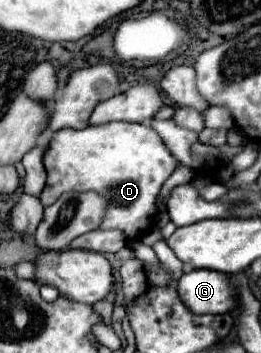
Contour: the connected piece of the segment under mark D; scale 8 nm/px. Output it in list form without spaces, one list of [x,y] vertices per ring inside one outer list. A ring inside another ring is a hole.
[[[109,122],[103,126],[87,126],[83,130],[63,128],[53,132],[51,142],[45,150],[43,164],[47,170],[47,184],[41,192],[41,204],[51,206],[61,194],[65,192],[99,192],[101,196],[109,198],[109,208],[105,212],[105,218],[99,226],[99,230],[121,230],[129,240],[135,240],[149,232],[155,226],[157,218],[157,206],[155,200],[159,196],[159,190],[163,182],[173,174],[177,168],[177,160],[161,146],[161,138],[153,134],[151,126],[145,124],[129,124],[129,122]]]

